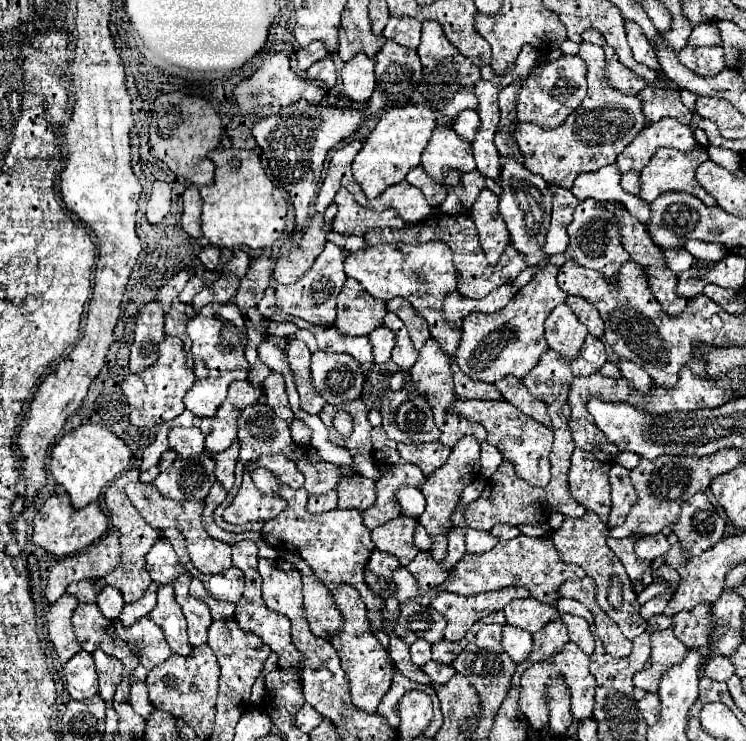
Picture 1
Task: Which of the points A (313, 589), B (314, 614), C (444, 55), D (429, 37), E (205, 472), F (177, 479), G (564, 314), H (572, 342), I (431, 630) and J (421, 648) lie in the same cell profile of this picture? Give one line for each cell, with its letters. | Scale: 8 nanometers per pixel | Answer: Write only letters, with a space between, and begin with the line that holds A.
A B
C D
E F
G H
I
J

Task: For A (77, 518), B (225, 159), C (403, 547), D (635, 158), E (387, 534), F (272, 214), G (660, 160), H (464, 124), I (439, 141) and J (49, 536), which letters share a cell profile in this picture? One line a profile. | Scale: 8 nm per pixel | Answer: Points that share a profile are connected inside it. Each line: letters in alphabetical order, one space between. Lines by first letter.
A J
B F
C E
D
G
H
I

